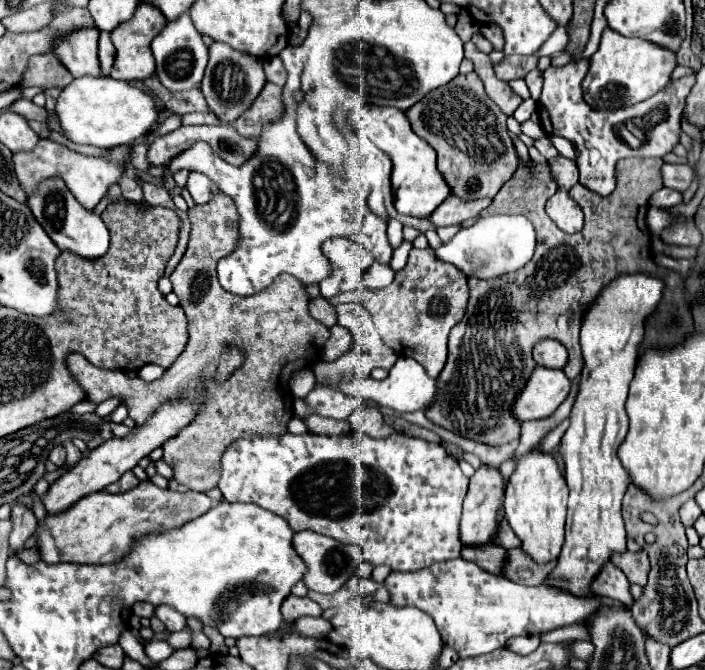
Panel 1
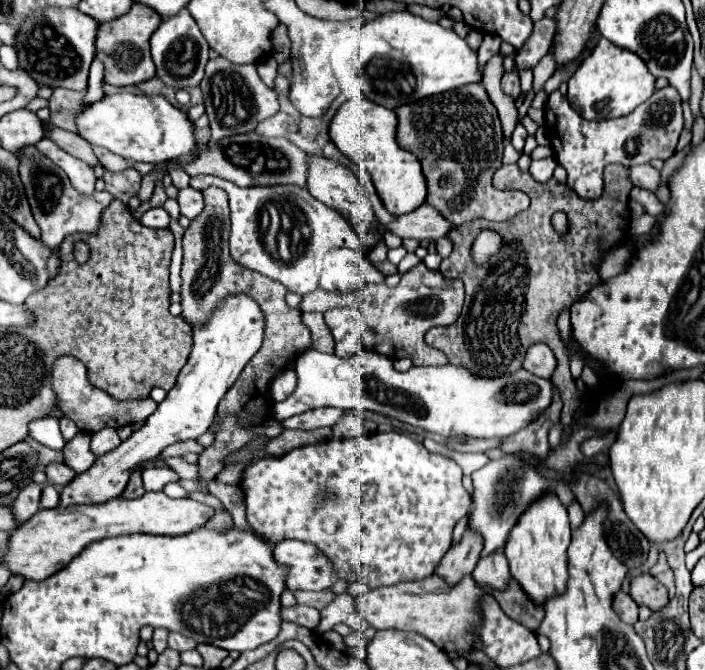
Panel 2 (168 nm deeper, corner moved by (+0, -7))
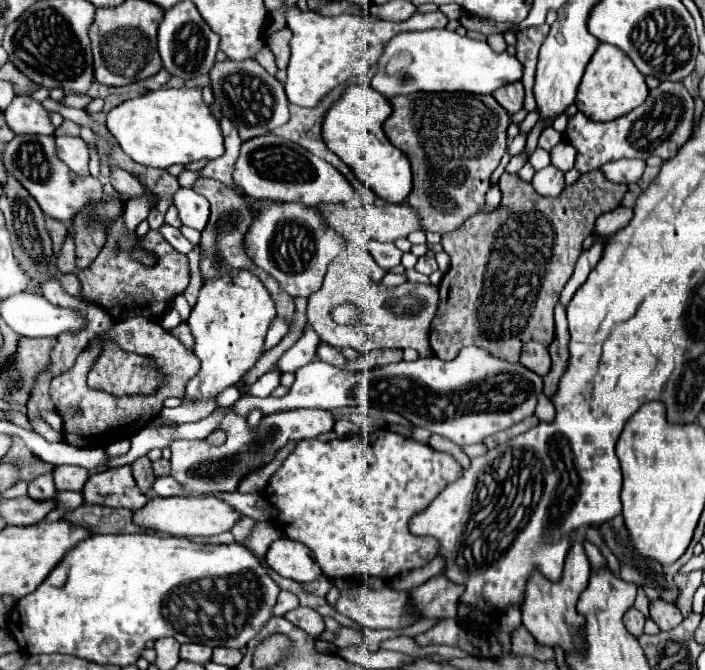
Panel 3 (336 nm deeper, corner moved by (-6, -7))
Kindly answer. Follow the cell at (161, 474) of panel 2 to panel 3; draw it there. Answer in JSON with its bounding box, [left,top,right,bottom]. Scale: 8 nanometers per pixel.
[170,407,334,493]

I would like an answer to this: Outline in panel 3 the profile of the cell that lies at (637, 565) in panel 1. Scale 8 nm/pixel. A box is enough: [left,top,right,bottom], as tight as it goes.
[650,599,684,631]

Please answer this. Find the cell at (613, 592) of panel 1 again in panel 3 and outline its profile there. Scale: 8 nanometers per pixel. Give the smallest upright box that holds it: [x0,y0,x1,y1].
[624,609,646,639]

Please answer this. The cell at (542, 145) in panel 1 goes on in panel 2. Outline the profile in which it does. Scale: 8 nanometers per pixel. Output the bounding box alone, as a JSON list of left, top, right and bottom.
[530,157,556,181]

